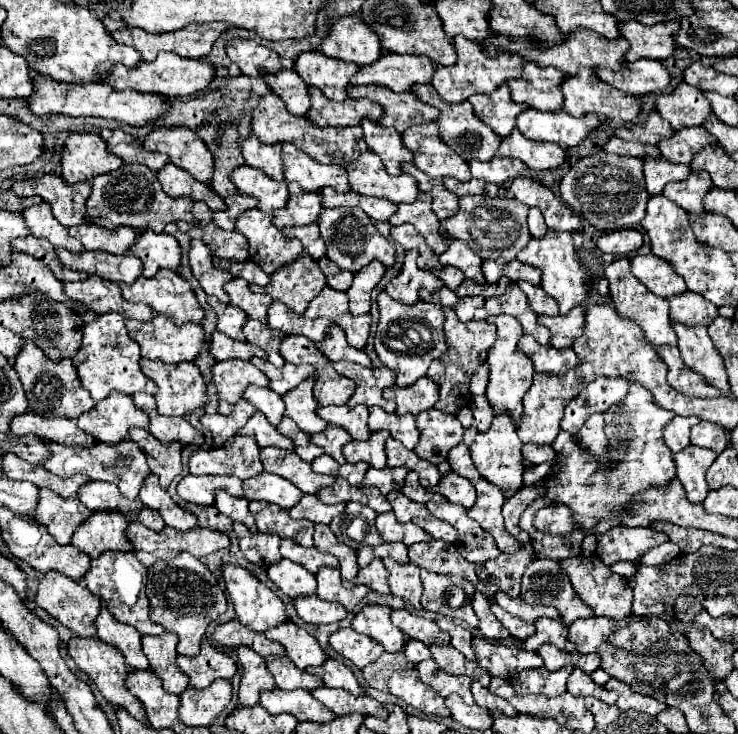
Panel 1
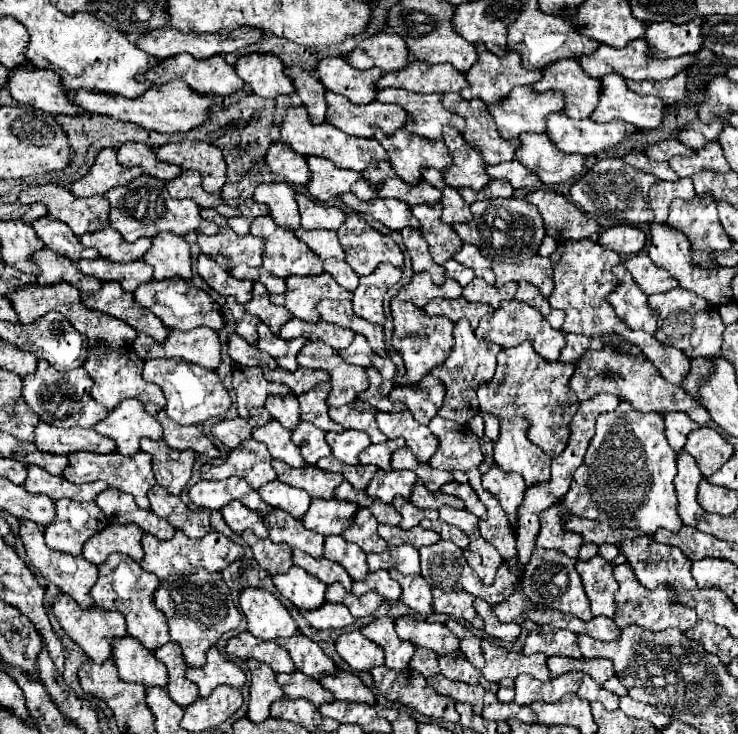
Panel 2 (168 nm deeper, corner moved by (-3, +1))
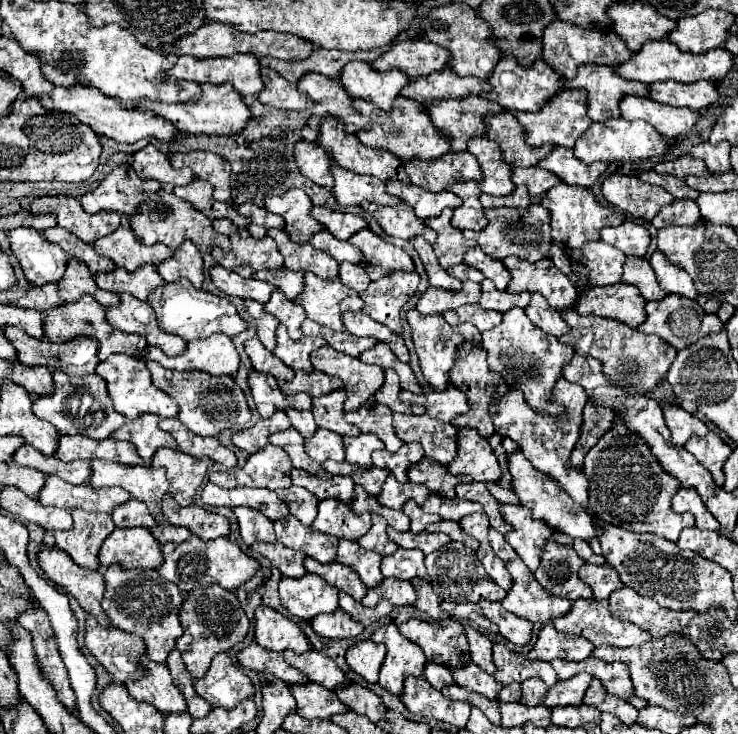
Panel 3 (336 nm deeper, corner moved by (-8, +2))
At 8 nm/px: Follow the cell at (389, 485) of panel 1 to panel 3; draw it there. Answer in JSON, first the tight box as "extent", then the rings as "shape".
{"extent":[378,474,430,510],"shape":[[[390,474],[388,480],[384,482],[382,494],[378,496],[378,502],[392,508],[392,510],[402,510],[402,506],[408,500],[414,500],[418,506],[422,506],[428,496],[430,496],[430,490],[426,486],[412,484],[412,482],[402,484],[396,478],[392,478],[392,474]]]}

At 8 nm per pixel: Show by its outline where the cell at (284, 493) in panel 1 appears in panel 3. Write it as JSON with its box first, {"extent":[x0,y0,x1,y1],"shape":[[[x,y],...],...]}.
{"extent":[276,486,318,526],"shape":[[[300,486],[282,488],[276,492],[280,500],[284,500],[290,508],[290,514],[296,516],[304,526],[312,526],[316,514],[318,514],[318,498],[312,496],[308,490]]]}

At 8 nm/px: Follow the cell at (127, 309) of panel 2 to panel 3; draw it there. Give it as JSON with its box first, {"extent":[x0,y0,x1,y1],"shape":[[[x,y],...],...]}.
{"extent":[106,294,186,356],"shape":[[[120,294],[120,306],[106,310],[106,320],[112,328],[144,336],[150,346],[164,350],[164,354],[168,356],[184,352],[186,342],[160,330],[160,326],[156,326],[156,314],[152,306],[134,298],[132,294]]]}

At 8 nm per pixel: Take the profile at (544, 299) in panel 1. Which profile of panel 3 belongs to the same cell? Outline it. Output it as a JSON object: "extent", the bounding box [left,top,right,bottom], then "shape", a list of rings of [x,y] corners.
{"extent":[526,294,568,338],"shape":[[[532,294],[532,300],[526,308],[526,316],[538,328],[542,328],[546,334],[552,334],[556,338],[560,338],[562,334],[568,332],[568,324],[564,322],[564,318],[548,306],[548,302],[542,298],[542,294]]]}

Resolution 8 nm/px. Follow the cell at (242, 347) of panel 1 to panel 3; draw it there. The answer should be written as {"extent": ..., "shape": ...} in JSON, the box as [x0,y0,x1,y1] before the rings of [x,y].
{"extent":[246,336,294,382],"shape":[[[256,336],[246,342],[246,354],[250,356],[254,370],[262,374],[272,374],[274,378],[284,382],[294,378],[294,372],[288,366],[284,366],[284,362],[280,362],[280,358],[276,358],[270,350],[266,350],[264,344]]]}

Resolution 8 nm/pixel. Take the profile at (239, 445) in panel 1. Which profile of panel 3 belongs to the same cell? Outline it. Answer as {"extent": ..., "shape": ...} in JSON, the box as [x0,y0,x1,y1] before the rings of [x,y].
{"extent":[210,446,292,490],"shape":[[[264,446],[256,454],[246,460],[244,468],[236,468],[230,472],[214,472],[210,474],[210,482],[220,488],[268,488],[278,490],[292,484],[290,480],[292,462],[284,450],[278,446]]]}

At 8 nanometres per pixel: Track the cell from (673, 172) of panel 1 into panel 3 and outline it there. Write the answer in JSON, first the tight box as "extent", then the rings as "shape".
{"extent":[650,200,700,230],"shape":[[[676,200],[676,202],[664,206],[656,214],[656,218],[650,220],[650,224],[660,230],[660,228],[664,228],[668,224],[672,224],[672,226],[692,226],[698,220],[700,220],[700,212],[698,212],[696,202],[692,202],[692,200]]]}

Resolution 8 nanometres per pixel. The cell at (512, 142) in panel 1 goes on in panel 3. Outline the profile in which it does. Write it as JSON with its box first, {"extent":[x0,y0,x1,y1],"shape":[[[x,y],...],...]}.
{"extent":[540,146,608,188],"shape":[[[556,146],[552,154],[540,162],[540,166],[556,174],[564,184],[580,188],[592,188],[598,182],[598,178],[608,170],[608,164],[604,162],[584,164],[574,156],[570,148],[560,148],[560,146]]]}

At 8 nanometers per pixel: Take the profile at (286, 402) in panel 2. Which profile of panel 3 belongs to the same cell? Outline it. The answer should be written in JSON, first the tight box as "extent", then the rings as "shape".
{"extent":[286,408,318,438],"shape":[[[288,408],[286,414],[288,414],[292,426],[294,426],[304,438],[312,438],[312,434],[318,430],[318,426],[316,426],[310,410],[302,412],[302,410],[292,410],[292,408]]]}

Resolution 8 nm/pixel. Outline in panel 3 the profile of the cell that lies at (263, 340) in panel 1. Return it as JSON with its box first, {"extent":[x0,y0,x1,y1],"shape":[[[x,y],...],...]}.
{"extent":[274,324,326,372],"shape":[[[284,324],[278,326],[276,330],[278,336],[278,346],[274,350],[274,354],[292,370],[304,370],[304,372],[312,372],[312,362],[310,362],[310,354],[318,348],[322,348],[326,344],[324,338],[320,336],[302,336],[300,340],[292,340],[288,336],[288,330]]]}

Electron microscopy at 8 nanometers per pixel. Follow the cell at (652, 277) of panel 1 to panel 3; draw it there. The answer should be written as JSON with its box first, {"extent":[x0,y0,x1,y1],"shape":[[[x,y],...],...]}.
{"extent":[620,258,666,300],"shape":[[[626,258],[620,282],[636,286],[644,300],[662,300],[666,296],[666,292],[658,286],[654,270],[646,258]]]}

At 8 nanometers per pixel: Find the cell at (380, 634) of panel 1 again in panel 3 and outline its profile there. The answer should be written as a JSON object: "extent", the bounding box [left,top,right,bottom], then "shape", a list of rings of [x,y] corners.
{"extent":[372,624,428,698],"shape":[[[386,624],[386,626],[378,628],[374,632],[372,640],[376,644],[382,642],[388,648],[384,664],[380,668],[378,684],[384,690],[388,690],[390,694],[402,698],[402,694],[404,694],[404,678],[406,676],[416,676],[418,678],[418,676],[424,674],[424,666],[428,662],[424,658],[424,652],[414,642],[408,642],[408,638],[404,638],[398,632],[396,624]]]}

